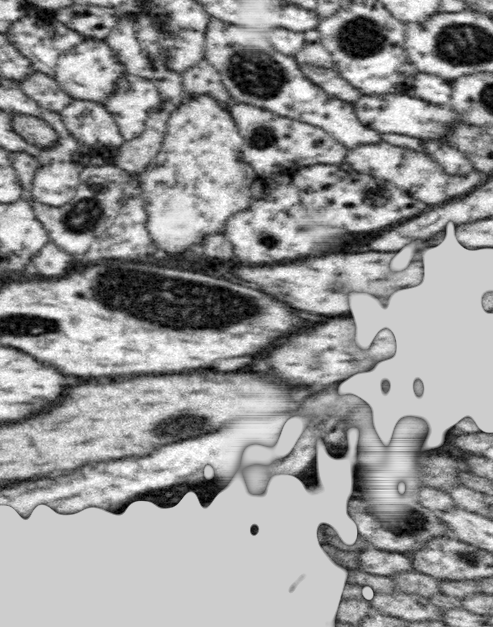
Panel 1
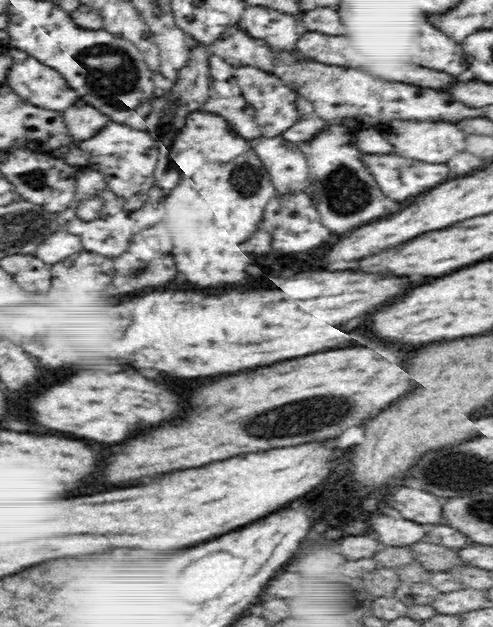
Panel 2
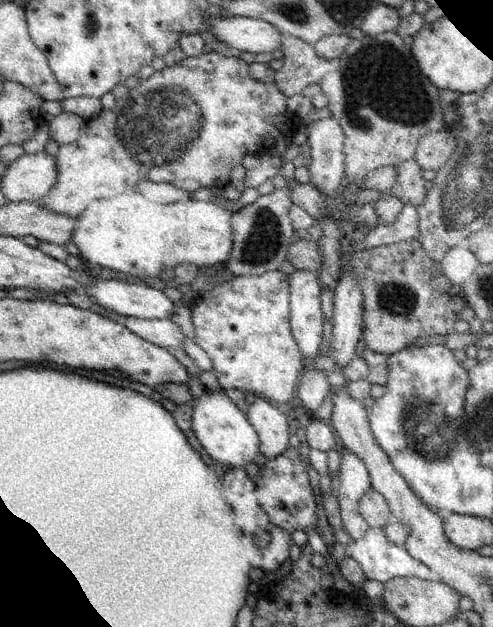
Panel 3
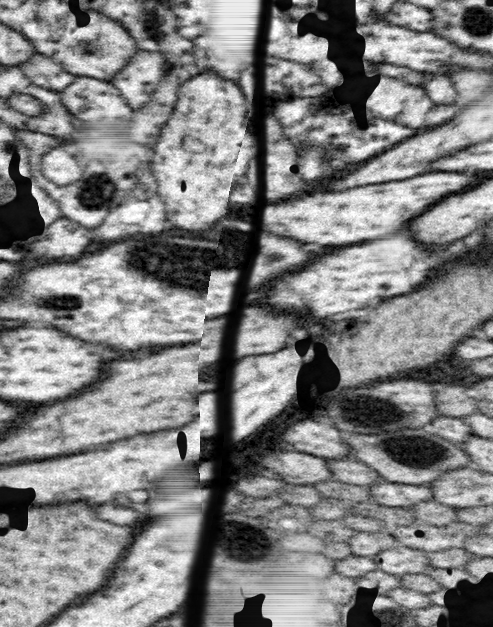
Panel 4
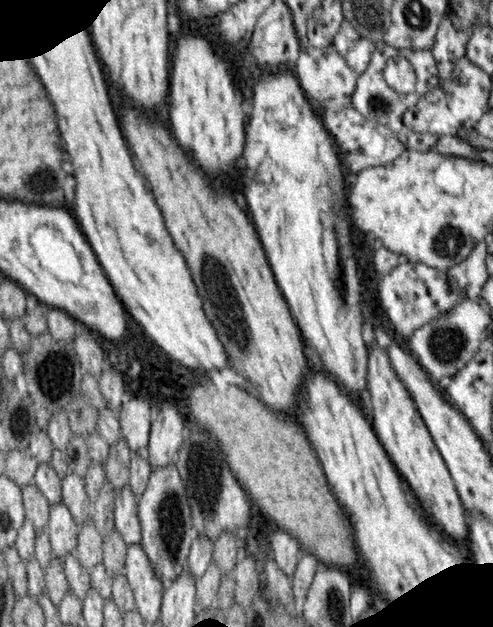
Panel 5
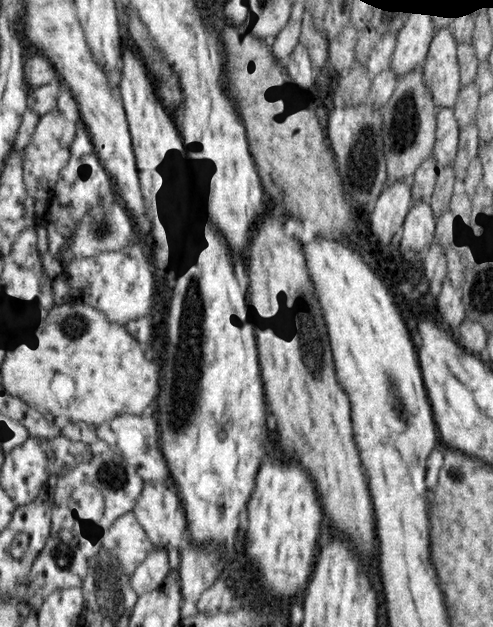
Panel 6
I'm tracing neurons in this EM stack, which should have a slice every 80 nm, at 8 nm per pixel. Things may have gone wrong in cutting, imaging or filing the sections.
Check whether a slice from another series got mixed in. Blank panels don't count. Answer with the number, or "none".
3

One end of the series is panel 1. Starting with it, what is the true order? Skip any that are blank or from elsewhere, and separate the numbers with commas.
1, 4, 6, 5, 2

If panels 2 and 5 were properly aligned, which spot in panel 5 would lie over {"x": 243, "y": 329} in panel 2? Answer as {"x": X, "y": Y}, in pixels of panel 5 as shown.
{"x": 306, "y": 249}

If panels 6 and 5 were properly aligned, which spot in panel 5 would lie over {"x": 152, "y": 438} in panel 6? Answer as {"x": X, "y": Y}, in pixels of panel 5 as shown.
{"x": 352, "y": 147}

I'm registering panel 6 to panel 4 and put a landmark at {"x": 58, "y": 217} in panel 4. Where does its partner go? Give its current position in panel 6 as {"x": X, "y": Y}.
{"x": 135, "y": 516}

